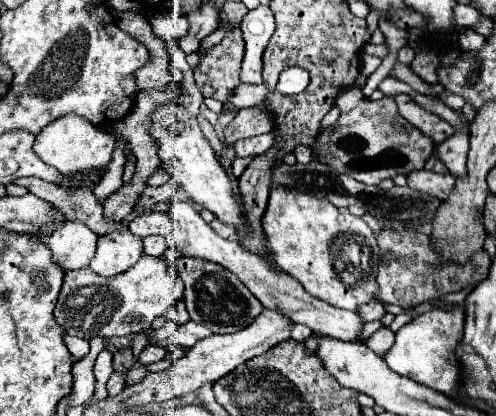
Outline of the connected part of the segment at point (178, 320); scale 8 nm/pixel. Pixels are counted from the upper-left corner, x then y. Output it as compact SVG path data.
M180 300L176 306L172 306L172 310L168 310L166 318L172 320L176 326L182 326L182 324L186 324L186 322L190 320L190 318L188 318L188 312L186 312L186 306L184 306L182 300Z

